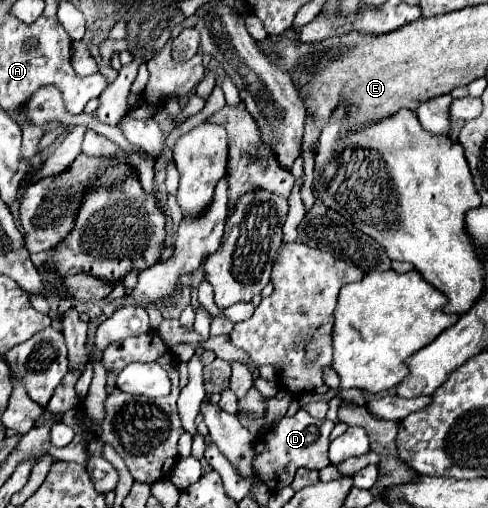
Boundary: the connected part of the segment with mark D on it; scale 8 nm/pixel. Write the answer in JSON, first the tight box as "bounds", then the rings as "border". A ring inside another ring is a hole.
{"bounds":[253,409,334,491],"border":[[[300,409],[294,417],[282,417],[276,427],[268,427],[262,437],[256,437],[254,443],[253,469],[271,491],[280,490],[292,483],[296,471],[300,467],[306,469],[322,469],[330,465],[328,461],[328,443],[334,423],[328,419],[314,419],[310,413]]]}

